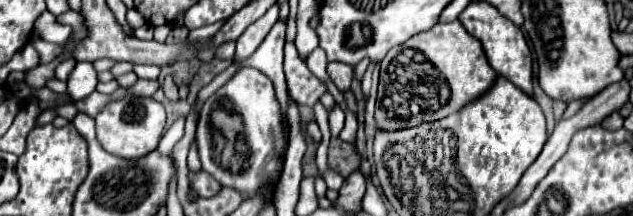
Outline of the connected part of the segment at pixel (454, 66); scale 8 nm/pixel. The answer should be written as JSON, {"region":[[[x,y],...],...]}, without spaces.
{"region":[[[458,19],[452,21],[452,23],[436,23],[432,29],[424,31],[424,33],[418,33],[412,39],[408,39],[406,41],[406,47],[424,53],[426,59],[430,59],[430,63],[434,63],[434,67],[438,67],[438,71],[448,81],[448,87],[450,87],[450,103],[446,107],[442,107],[442,111],[434,111],[434,115],[422,115],[422,119],[402,119],[402,123],[390,123],[390,131],[406,129],[406,127],[416,127],[416,125],[426,123],[426,121],[444,119],[444,117],[460,111],[464,105],[472,103],[480,95],[484,95],[492,87],[494,79],[498,77],[496,71],[488,65],[488,59],[484,55],[484,49],[480,45],[480,41],[476,37],[472,37],[462,27],[462,23]]]}

